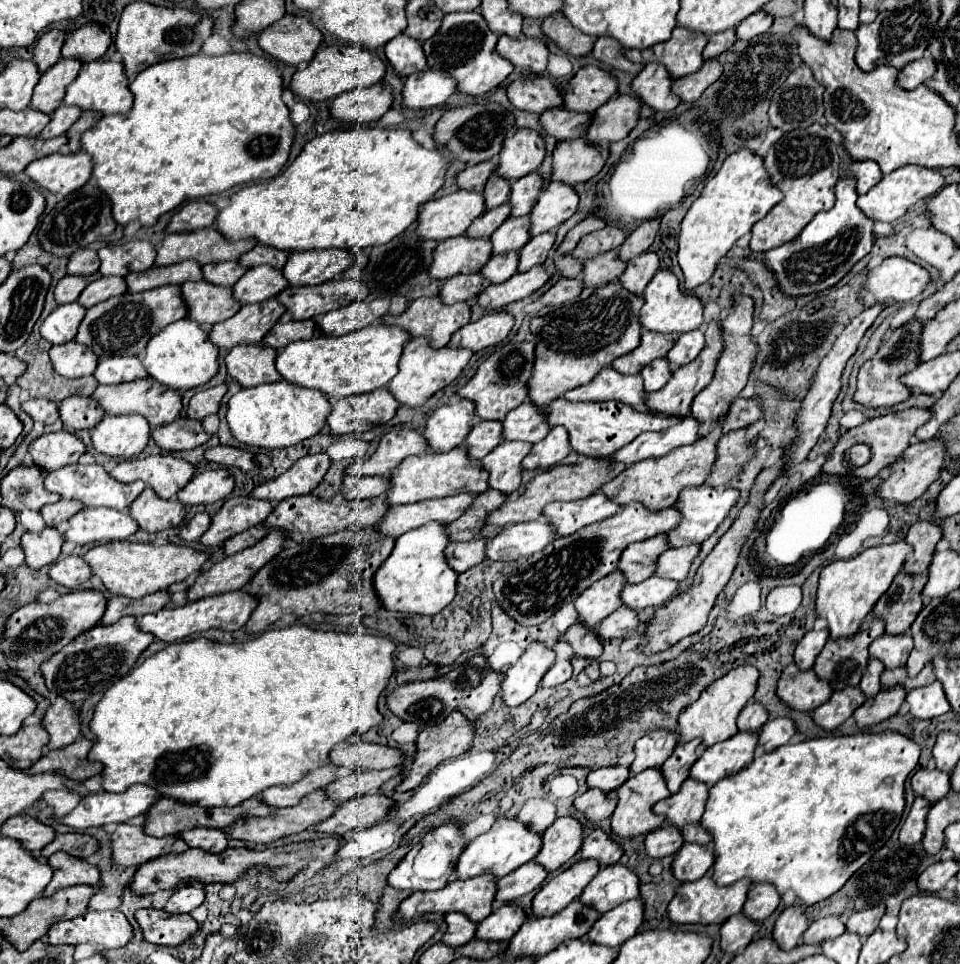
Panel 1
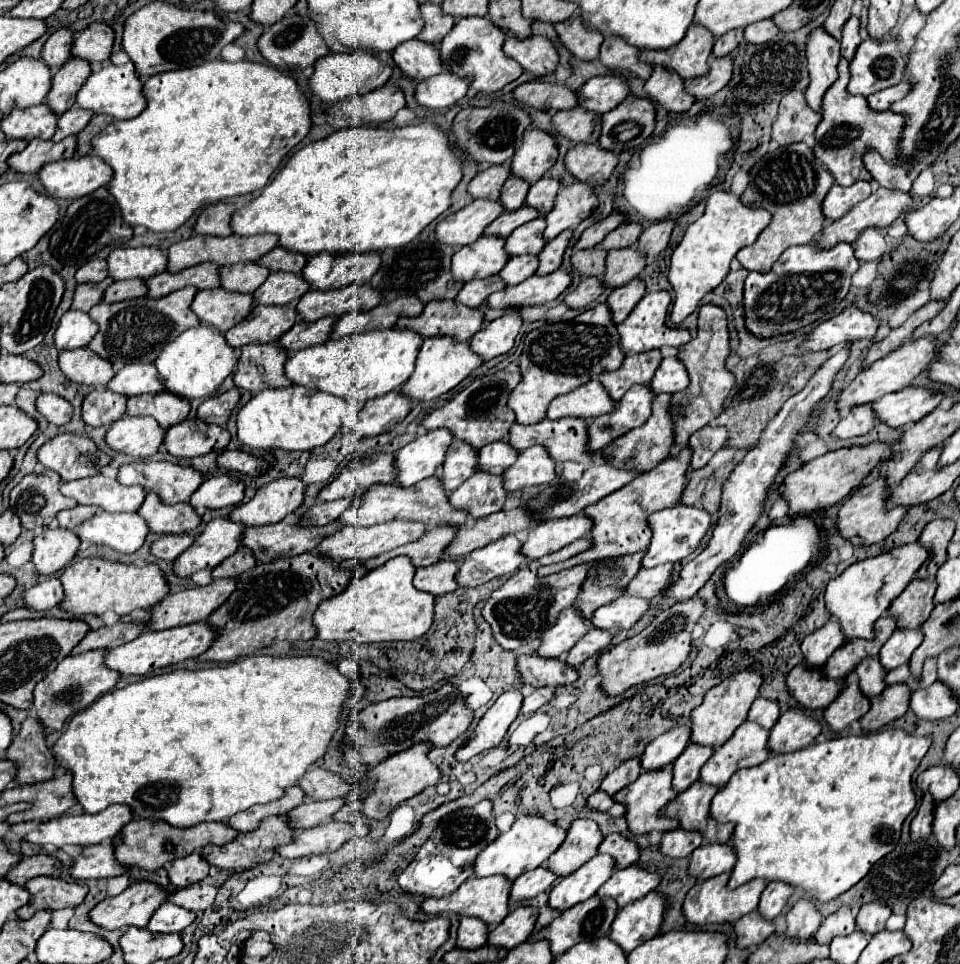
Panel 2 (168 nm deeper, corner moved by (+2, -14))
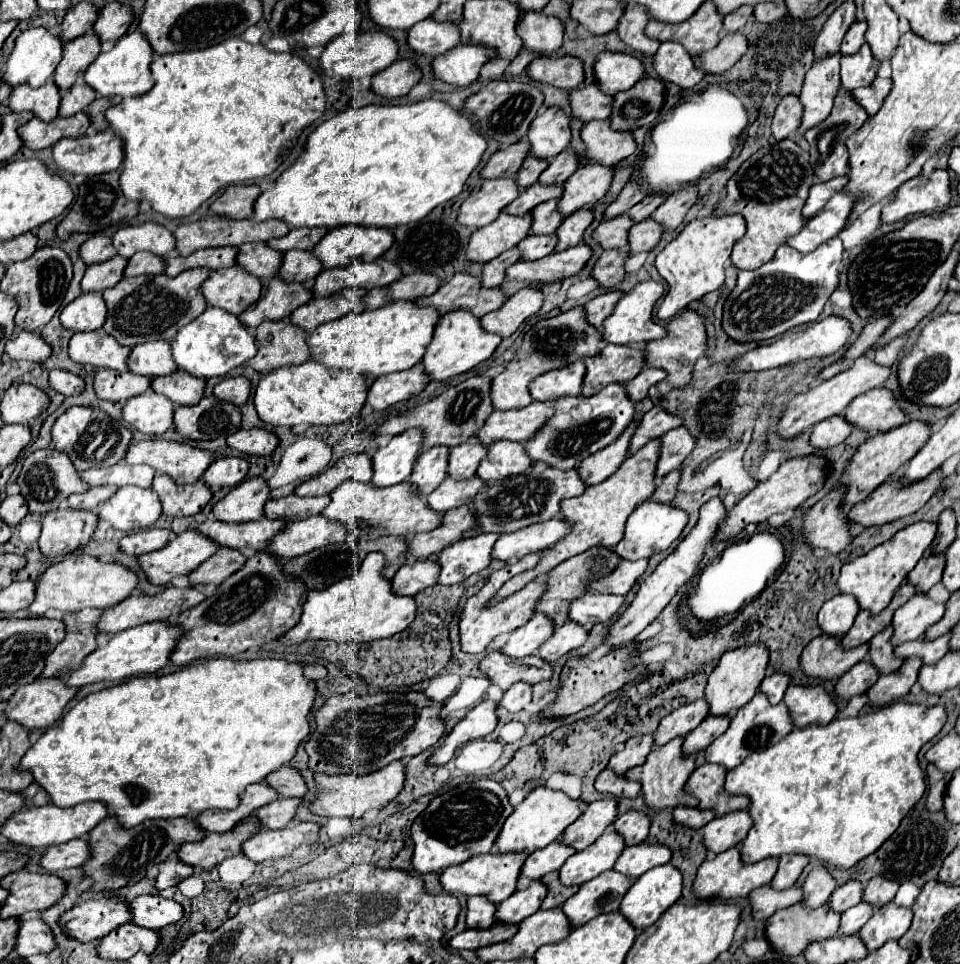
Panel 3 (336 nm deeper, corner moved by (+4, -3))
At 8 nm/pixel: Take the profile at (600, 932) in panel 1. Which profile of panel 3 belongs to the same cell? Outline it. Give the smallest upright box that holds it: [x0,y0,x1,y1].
[620,866,682,932]

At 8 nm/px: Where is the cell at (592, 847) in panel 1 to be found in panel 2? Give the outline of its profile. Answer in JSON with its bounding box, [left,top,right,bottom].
[598,833,640,869]

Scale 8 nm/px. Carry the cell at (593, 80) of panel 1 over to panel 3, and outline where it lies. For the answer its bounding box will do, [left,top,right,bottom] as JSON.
[594,50,644,96]

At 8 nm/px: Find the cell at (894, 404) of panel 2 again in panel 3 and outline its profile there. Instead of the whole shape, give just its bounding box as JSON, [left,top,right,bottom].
[844,386,906,432]

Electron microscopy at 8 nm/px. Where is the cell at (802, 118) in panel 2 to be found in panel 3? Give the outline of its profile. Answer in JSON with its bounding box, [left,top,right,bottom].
[772,94,804,140]

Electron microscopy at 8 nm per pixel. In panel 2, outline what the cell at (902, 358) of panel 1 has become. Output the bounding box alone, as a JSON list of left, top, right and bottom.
[830,405,876,439]

